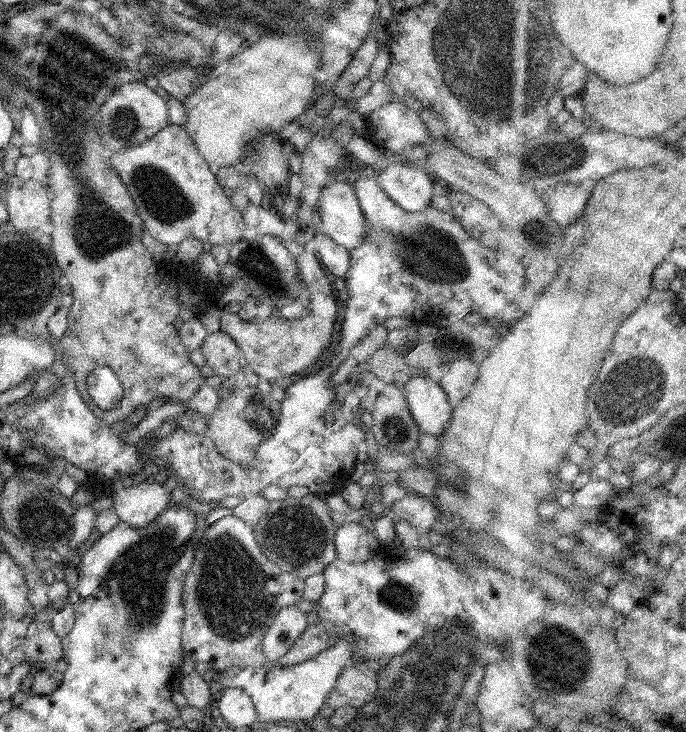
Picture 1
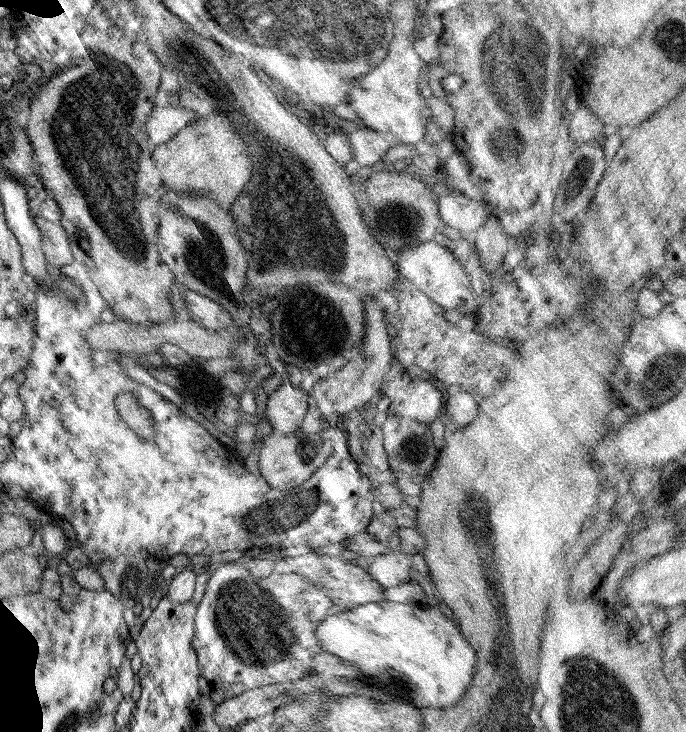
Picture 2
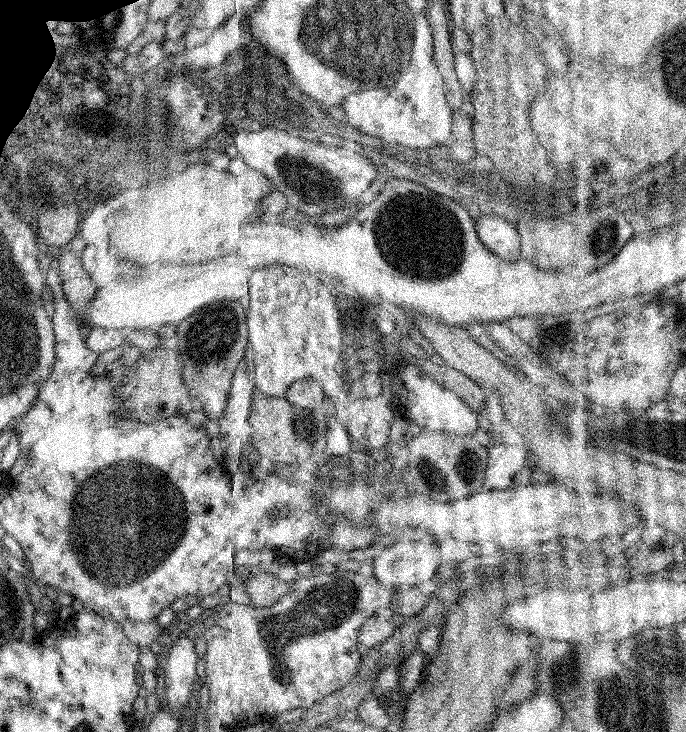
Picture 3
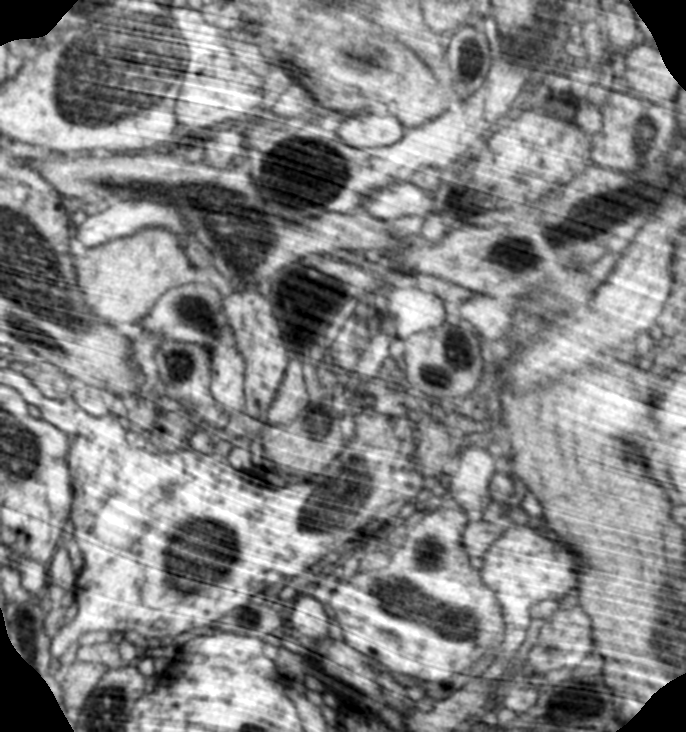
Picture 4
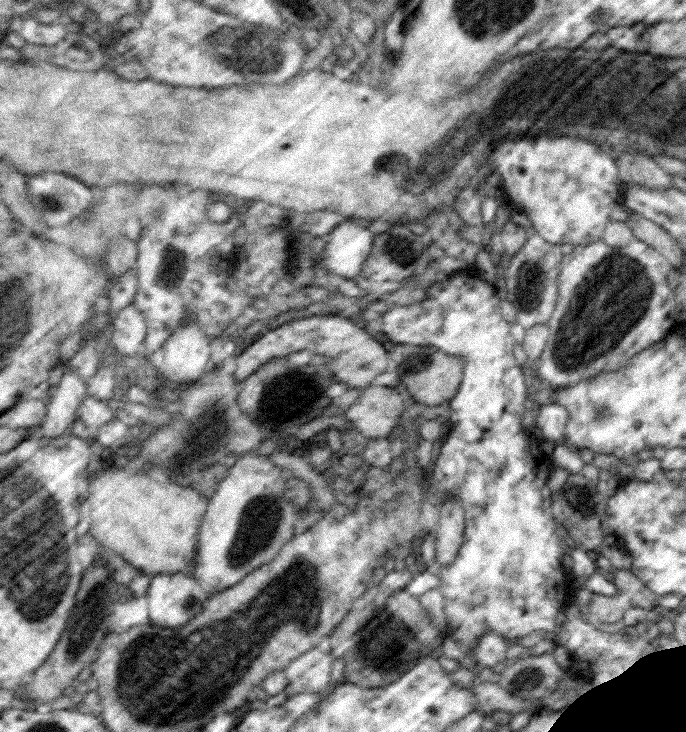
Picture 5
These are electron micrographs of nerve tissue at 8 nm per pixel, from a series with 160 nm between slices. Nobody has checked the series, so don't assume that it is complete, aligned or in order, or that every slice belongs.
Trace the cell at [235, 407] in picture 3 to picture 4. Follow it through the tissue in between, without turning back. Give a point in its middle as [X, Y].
[193, 312]

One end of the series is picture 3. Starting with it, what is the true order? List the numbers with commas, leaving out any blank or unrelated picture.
3, 4, 2, 5, 1

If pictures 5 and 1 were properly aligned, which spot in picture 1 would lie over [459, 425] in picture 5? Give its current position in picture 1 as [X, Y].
[165, 429]

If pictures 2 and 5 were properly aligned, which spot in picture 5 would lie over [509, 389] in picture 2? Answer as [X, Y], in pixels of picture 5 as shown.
[294, 185]

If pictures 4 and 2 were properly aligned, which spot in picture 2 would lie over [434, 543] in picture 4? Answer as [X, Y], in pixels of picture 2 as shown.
[310, 583]

